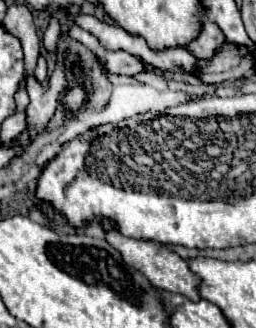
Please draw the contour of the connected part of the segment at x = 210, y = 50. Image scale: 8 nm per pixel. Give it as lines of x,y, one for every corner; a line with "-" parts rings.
202,17
202,35
194,43
190,43
186,49
192,51
200,59
212,59
216,55
216,51
222,51
222,47
226,43
228,41
226,41
222,29
212,19

